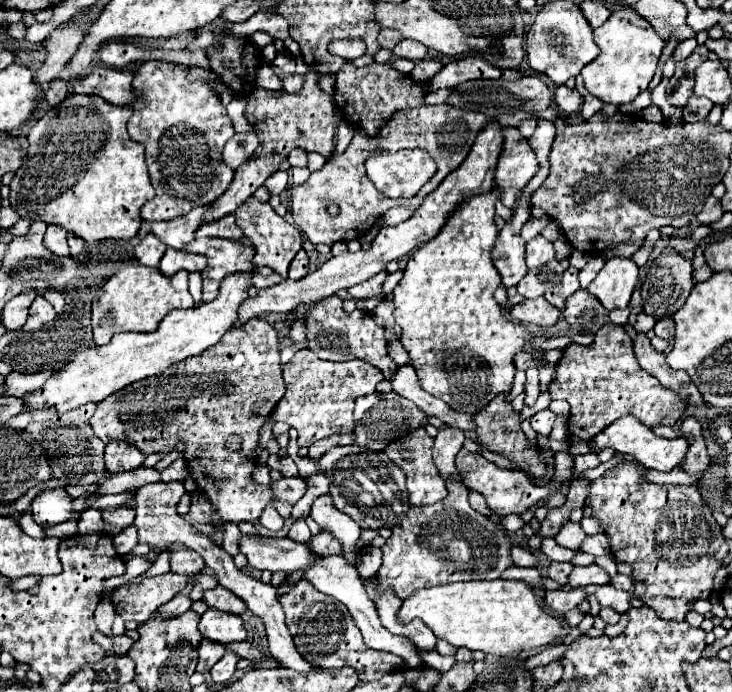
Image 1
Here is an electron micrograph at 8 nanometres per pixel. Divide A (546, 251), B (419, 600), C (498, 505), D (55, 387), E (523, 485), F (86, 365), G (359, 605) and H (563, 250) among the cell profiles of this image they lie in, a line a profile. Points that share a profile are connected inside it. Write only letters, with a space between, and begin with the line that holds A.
A
B
C E
D F
G
H

